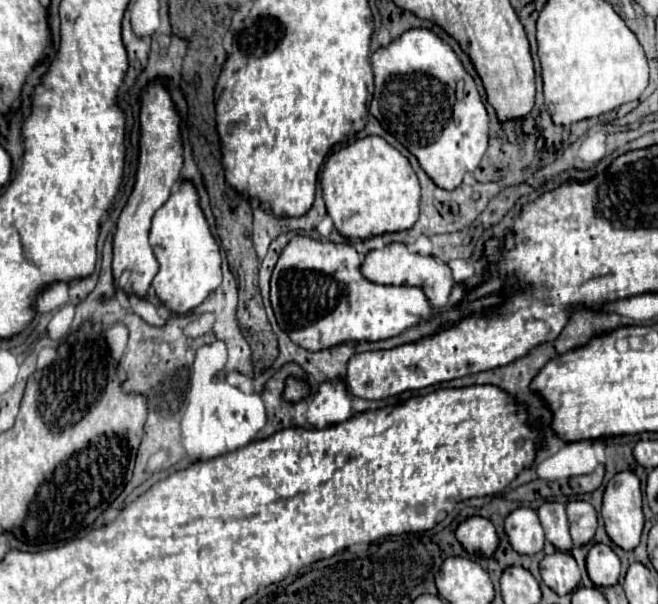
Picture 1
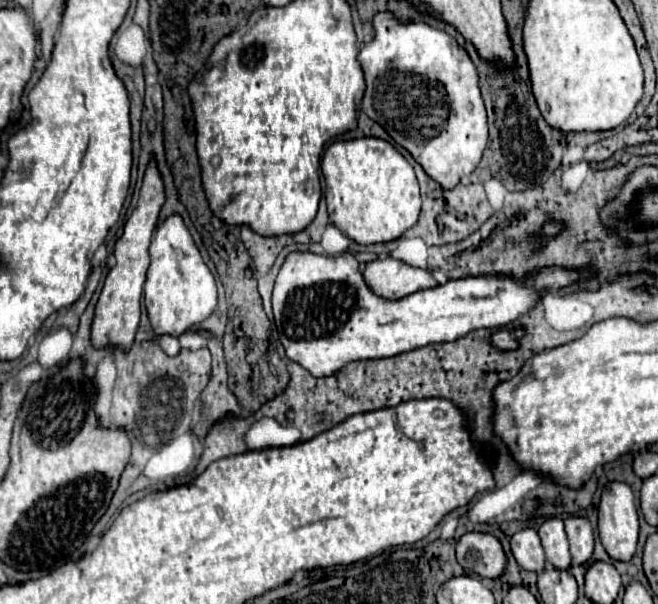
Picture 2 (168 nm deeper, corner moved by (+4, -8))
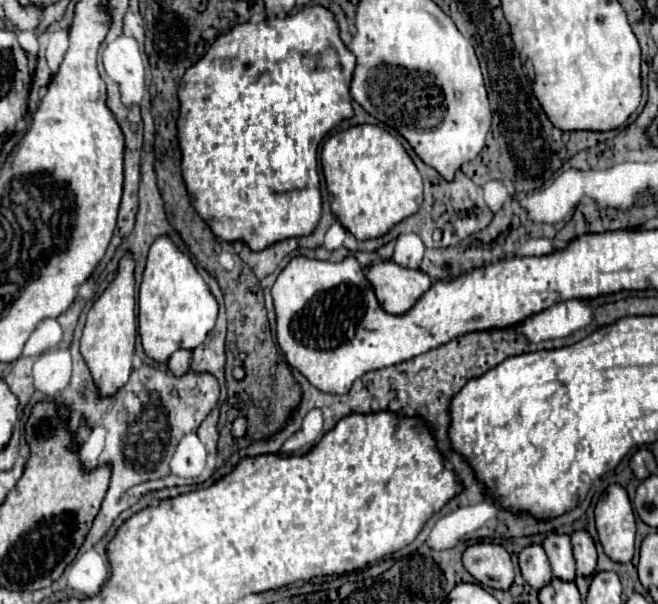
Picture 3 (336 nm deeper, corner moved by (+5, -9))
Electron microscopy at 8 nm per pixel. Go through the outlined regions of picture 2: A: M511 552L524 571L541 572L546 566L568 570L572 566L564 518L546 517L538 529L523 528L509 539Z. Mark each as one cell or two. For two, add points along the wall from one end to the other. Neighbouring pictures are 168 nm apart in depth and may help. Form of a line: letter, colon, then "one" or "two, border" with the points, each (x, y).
A: two, border (537, 529), (536, 531), (547, 564)

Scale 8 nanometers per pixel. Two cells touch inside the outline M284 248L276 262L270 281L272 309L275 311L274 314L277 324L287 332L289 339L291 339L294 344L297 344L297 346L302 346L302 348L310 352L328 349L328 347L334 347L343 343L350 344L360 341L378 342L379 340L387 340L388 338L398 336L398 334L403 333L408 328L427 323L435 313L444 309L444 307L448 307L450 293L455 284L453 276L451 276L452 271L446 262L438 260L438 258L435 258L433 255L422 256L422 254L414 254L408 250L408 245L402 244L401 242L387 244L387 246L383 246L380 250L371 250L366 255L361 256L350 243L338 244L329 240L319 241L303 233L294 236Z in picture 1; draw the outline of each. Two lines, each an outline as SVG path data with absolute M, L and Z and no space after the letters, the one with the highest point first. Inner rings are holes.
M303 233L301 235L294 236L284 248L285 249L281 251L281 255L279 255L279 259L276 262L275 269L273 270L273 275L271 277L270 300L272 309L275 311L274 314L277 324L279 324L279 326L283 328L285 332L287 332L287 336L289 336L289 339L291 339L294 344L297 344L297 346L302 346L302 348L305 350L316 352L343 343L350 344L360 341L378 342L379 340L387 340L388 338L398 336L398 334L403 333L408 328L421 325L422 323L427 323L428 320L431 320L432 316L437 313L436 310L432 308L432 304L428 302L428 298L427 295L424 294L424 290L417 286L390 286L375 284L375 282L370 282L370 280L367 280L360 270L363 256L361 256L357 250L355 250L355 248L350 245L350 243L338 244L329 240L319 241L318 239L313 239Z
M393 242L383 246L380 250L371 250L363 256L361 273L370 282L390 286L417 286L424 290L428 302L436 312L448 307L450 293L454 288L453 276L450 267L433 255L422 256L408 250L408 245Z

